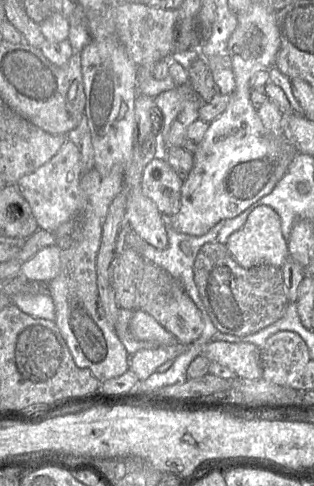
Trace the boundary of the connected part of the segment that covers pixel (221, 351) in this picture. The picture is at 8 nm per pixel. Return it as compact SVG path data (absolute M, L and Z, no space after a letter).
M211 342L204 346L201 355L210 362L228 367L239 378L262 378L260 349L252 343Z

